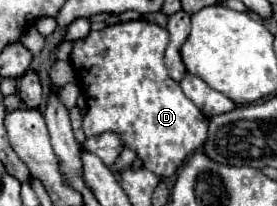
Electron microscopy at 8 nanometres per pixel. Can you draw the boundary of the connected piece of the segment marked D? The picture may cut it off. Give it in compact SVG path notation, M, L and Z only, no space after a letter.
M149 21L115 23L101 31L91 31L87 37L75 41L71 65L79 73L87 93L87 115L83 119L83 131L87 137L115 131L123 133L123 143L137 151L143 167L151 169L159 177L171 177L187 157L191 157L207 139L209 119L197 109L197 105L185 97L179 83L167 77L163 53L169 45L169 31Z

